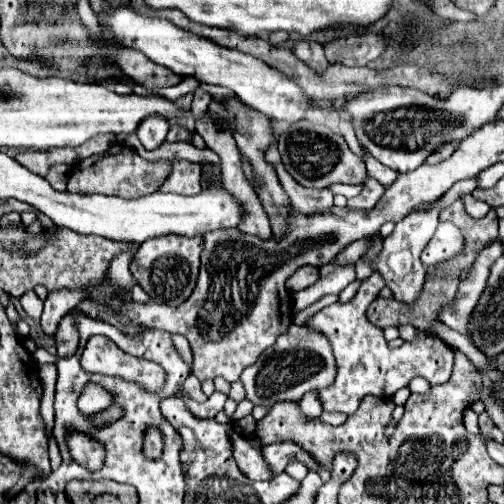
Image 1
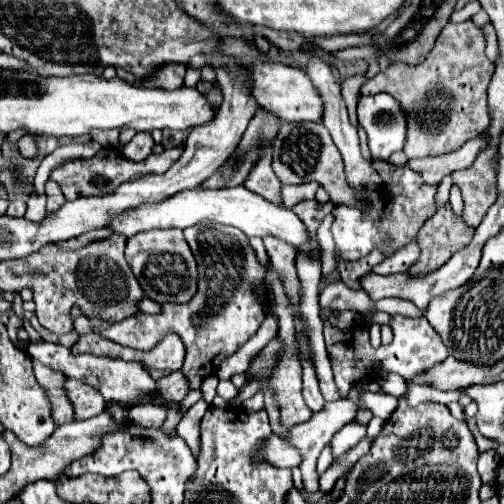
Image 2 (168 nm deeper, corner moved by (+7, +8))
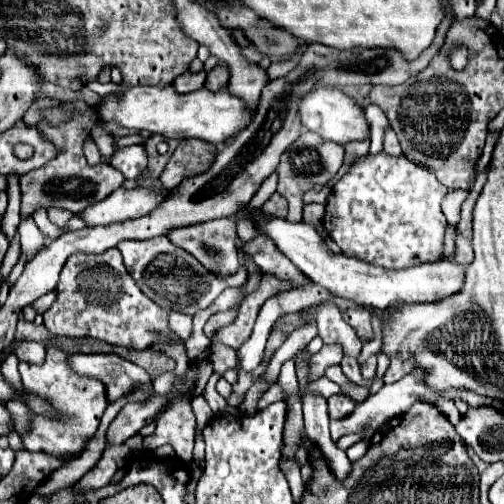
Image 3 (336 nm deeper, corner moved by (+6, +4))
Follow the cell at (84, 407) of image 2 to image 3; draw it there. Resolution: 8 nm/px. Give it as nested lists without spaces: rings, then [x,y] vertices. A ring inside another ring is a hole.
[[[46,346],[46,358],[42,364],[31,364],[24,361],[19,363],[19,373],[22,376],[22,386],[26,390],[36,392],[40,398],[50,400],[50,404],[56,408],[56,412],[62,416],[58,418],[44,418],[38,414],[32,414],[32,430],[22,438],[26,450],[30,452],[46,452],[52,456],[66,458],[78,458],[82,450],[86,448],[86,442],[94,436],[98,430],[100,418],[108,406],[106,402],[106,388],[100,380],[78,376],[70,364],[66,364],[66,356],[70,352],[58,348],[58,346]]]

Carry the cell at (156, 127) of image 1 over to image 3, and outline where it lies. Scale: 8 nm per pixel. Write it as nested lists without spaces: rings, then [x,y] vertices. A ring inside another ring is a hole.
[[[142,144],[120,148],[112,156],[112,166],[116,170],[120,170],[126,180],[136,180],[142,174],[142,170],[146,168],[146,164],[148,164],[148,156],[146,156],[146,148]]]

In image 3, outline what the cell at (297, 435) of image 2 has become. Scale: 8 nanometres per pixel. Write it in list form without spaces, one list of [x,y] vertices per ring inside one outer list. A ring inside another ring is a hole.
[[[414,370],[414,372],[406,374],[402,380],[394,382],[394,384],[384,384],[384,386],[382,386],[376,394],[372,394],[366,402],[358,404],[350,416],[346,416],[346,418],[342,418],[342,420],[330,420],[330,438],[336,442],[336,440],[340,440],[344,434],[350,434],[350,432],[360,432],[360,430],[368,427],[377,430],[386,420],[390,420],[390,418],[394,418],[394,416],[398,416],[398,414],[404,414],[416,400],[424,400],[424,402],[436,404],[436,400],[438,400],[440,396],[446,396],[446,398],[450,398],[450,400],[454,400],[456,396],[460,396],[460,398],[466,400],[472,408],[478,408],[478,406],[480,406],[480,398],[482,398],[482,396],[478,396],[478,394],[474,394],[474,392],[468,392],[468,390],[434,392],[434,390],[430,390],[430,388],[422,382],[422,378],[424,378],[424,374],[422,374],[420,370],[418,370],[418,372]]]

